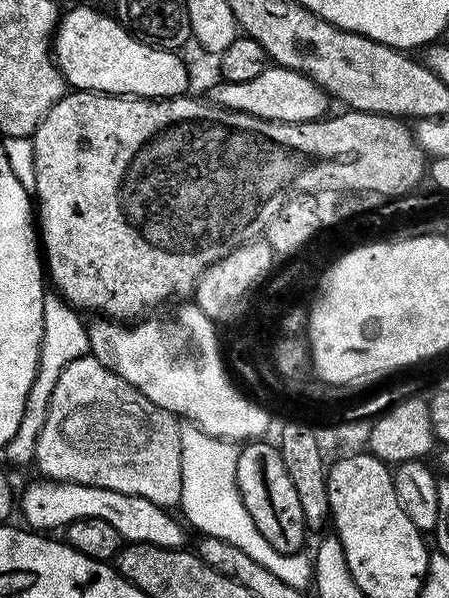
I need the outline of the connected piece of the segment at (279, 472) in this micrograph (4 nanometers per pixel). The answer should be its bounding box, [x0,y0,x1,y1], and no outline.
[237,439,309,553]

